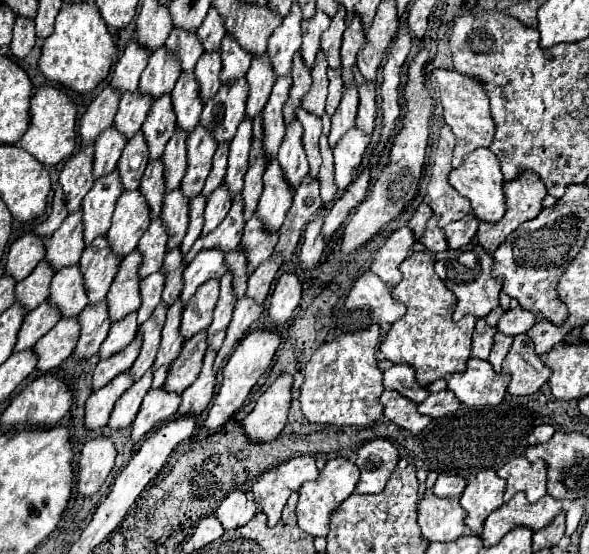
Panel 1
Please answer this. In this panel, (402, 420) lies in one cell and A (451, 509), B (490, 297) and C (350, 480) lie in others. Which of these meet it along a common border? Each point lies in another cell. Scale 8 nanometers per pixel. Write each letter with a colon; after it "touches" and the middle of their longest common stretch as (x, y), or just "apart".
A: apart
B: apart
C: apart

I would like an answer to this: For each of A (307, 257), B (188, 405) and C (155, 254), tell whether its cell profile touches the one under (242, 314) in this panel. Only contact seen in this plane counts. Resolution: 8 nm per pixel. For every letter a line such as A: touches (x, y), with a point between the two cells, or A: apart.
A: apart
B: touches (213, 364)
C: apart

